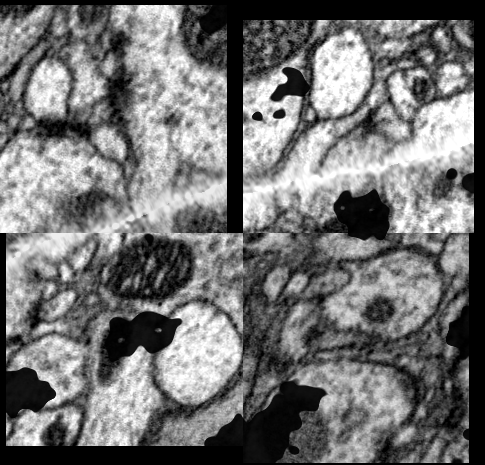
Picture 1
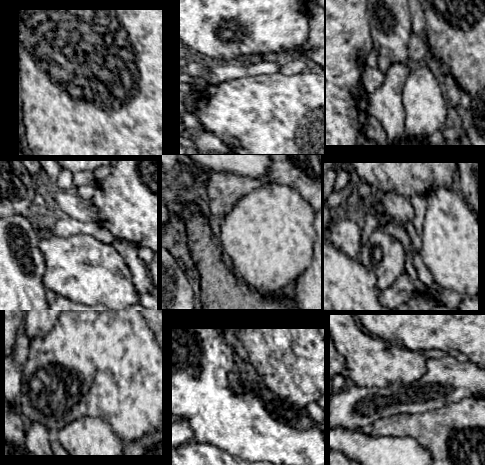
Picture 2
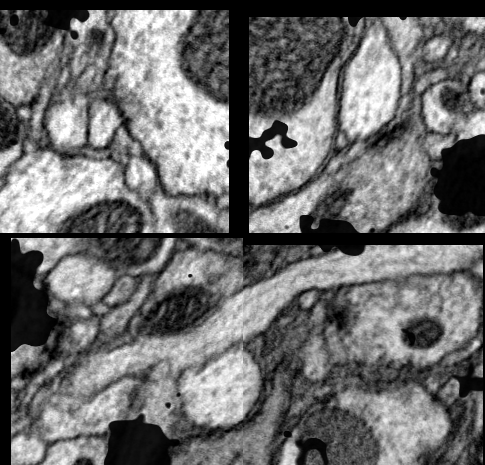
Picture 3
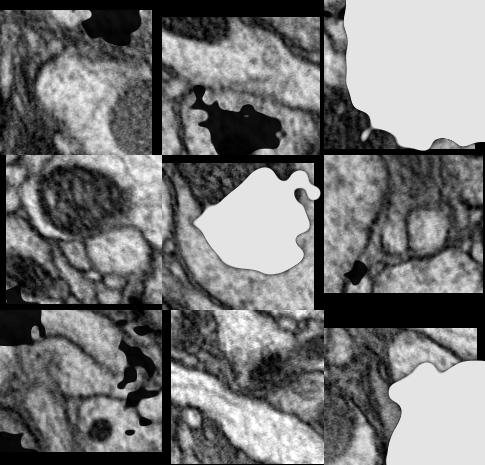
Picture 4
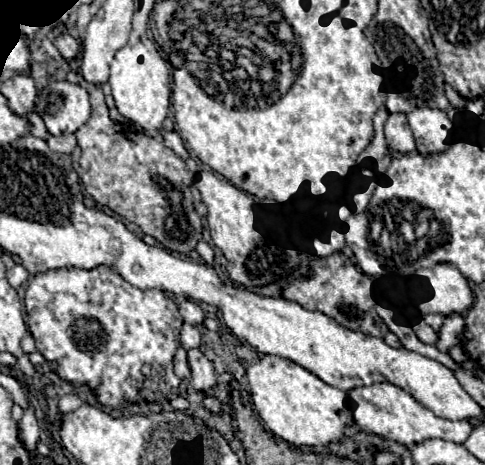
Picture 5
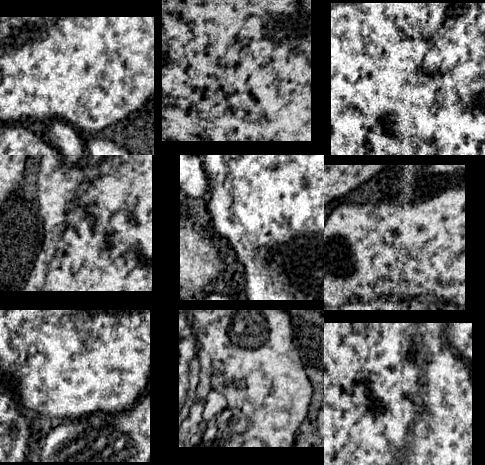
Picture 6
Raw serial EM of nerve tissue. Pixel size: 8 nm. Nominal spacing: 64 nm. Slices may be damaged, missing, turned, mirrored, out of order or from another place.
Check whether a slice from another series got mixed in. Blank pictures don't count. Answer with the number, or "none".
6

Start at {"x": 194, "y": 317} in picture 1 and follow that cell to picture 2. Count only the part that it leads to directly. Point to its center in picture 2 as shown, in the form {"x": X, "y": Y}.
{"x": 271, "y": 233}

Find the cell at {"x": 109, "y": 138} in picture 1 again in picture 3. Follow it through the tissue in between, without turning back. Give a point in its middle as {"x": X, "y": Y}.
{"x": 140, "y": 175}

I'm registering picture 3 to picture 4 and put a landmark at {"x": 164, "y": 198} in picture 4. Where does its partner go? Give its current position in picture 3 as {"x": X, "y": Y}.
{"x": 349, "y": 84}

